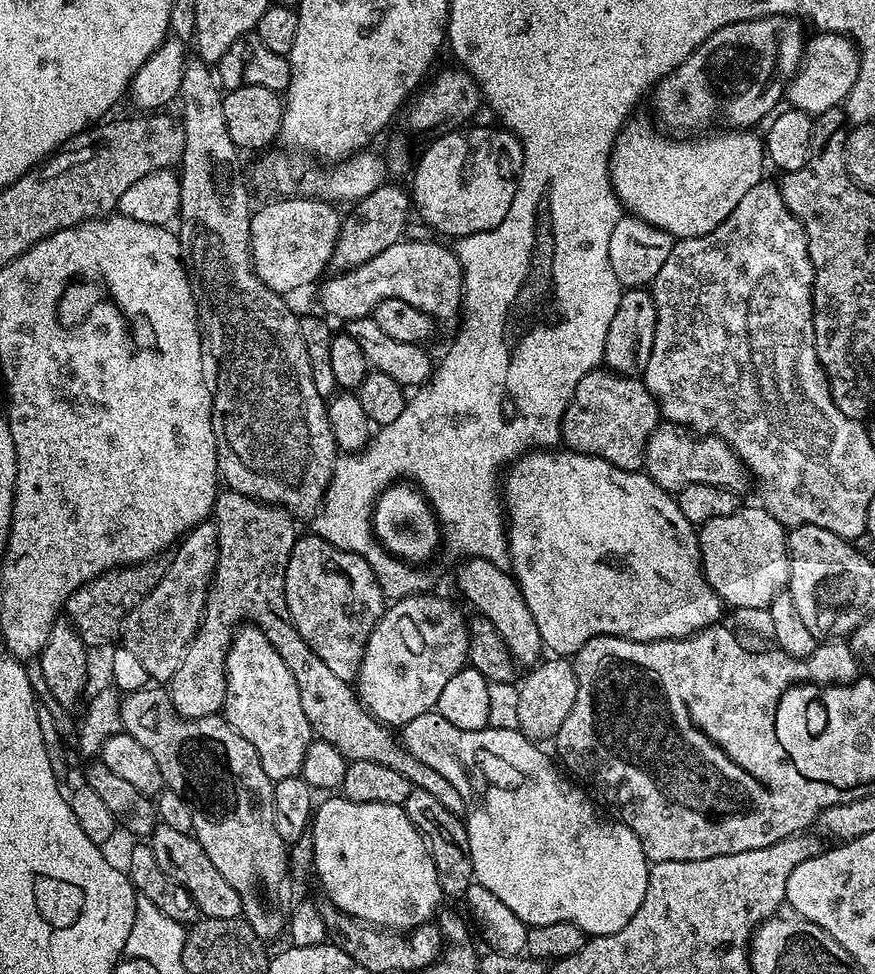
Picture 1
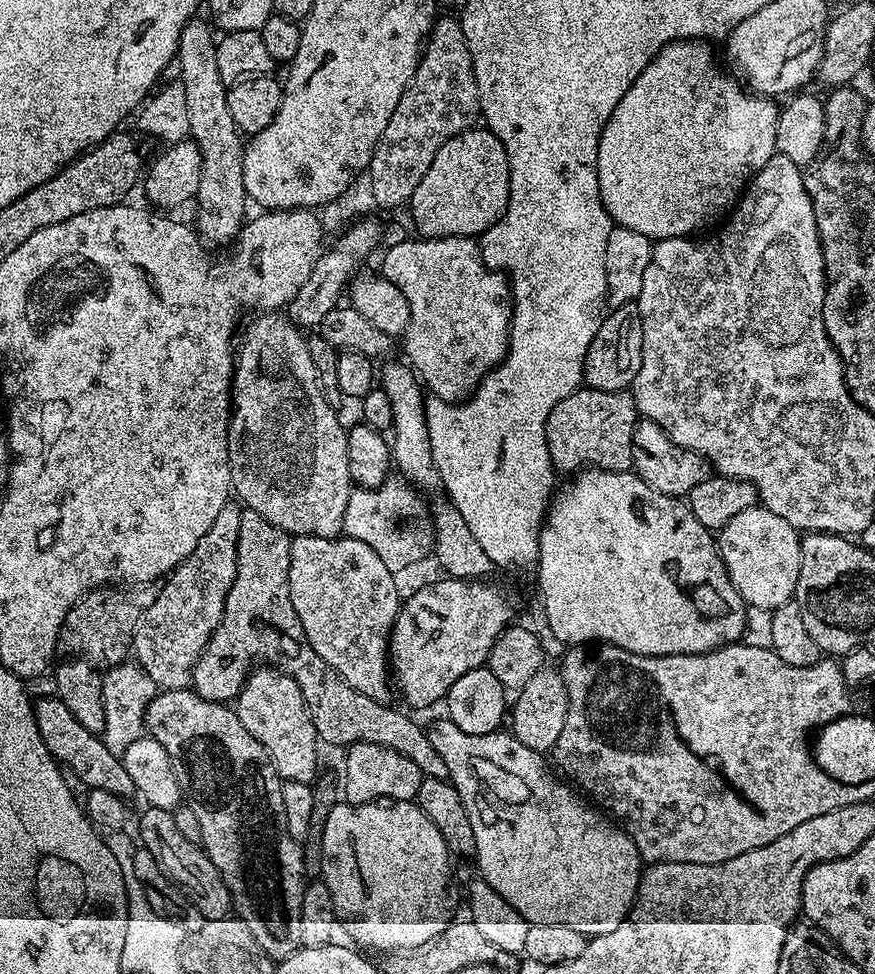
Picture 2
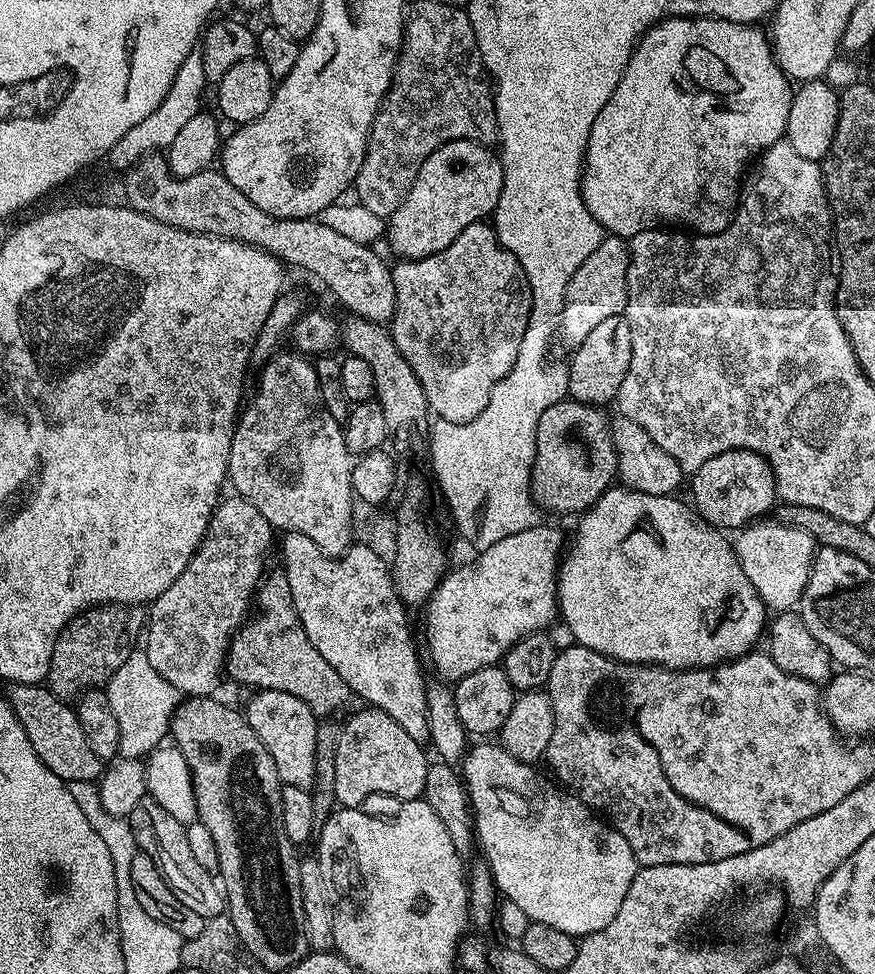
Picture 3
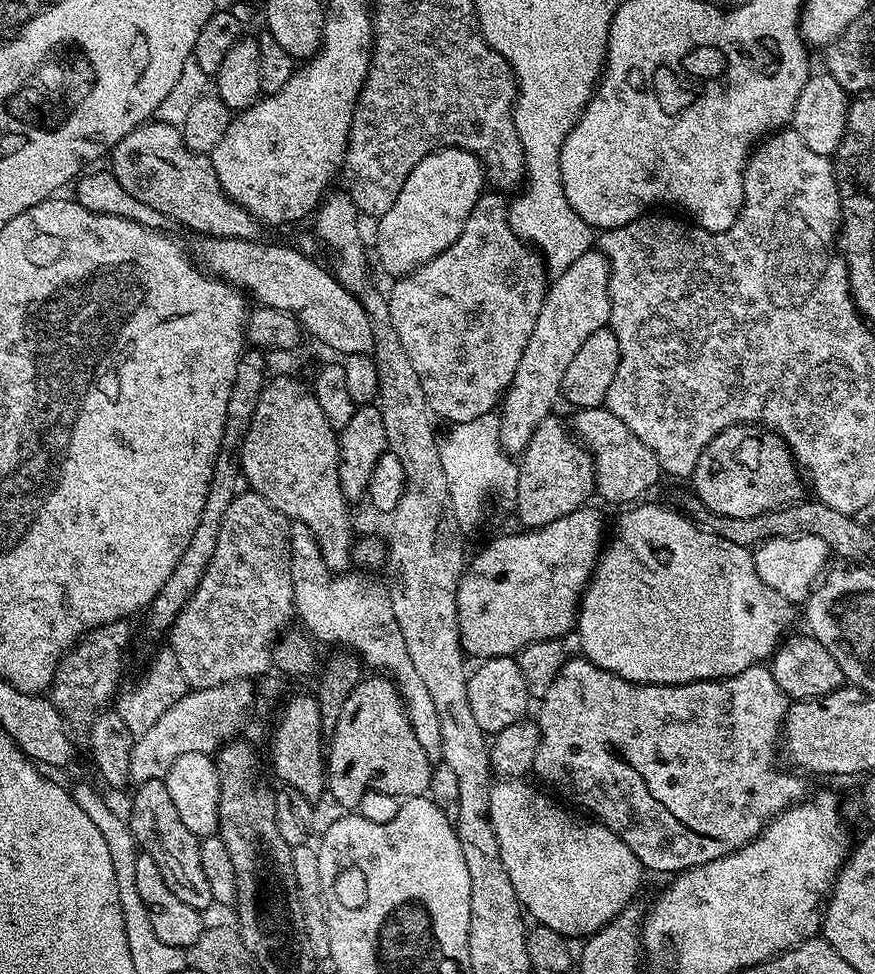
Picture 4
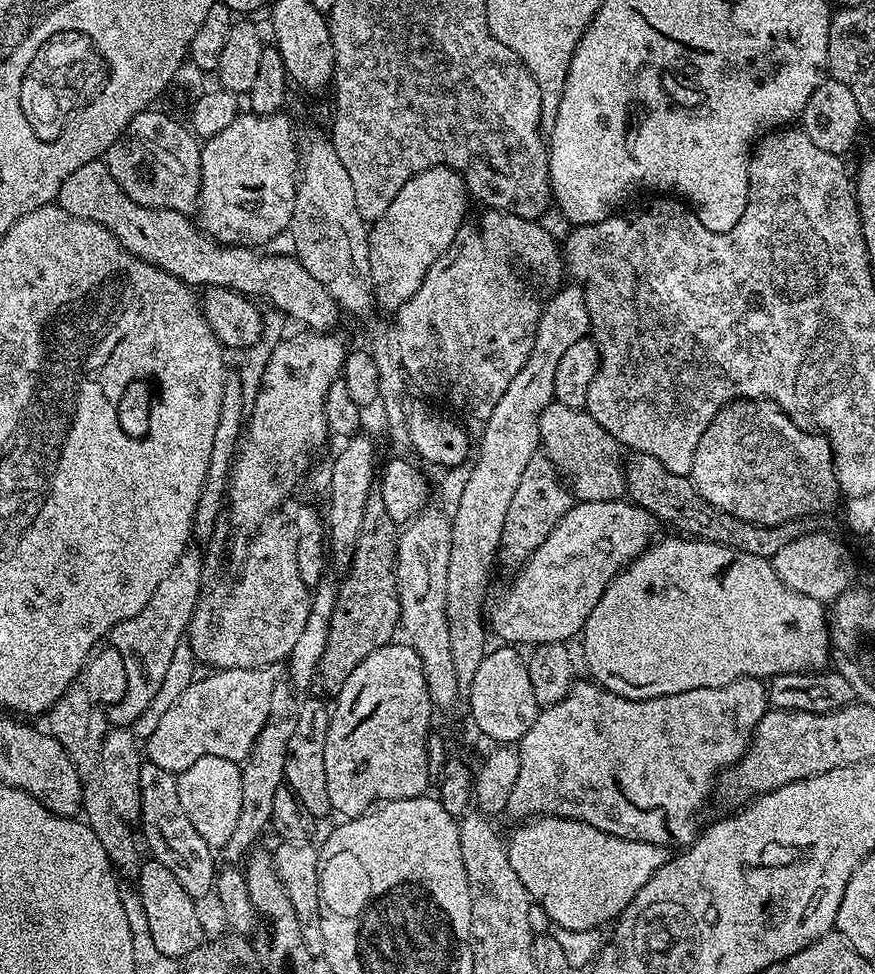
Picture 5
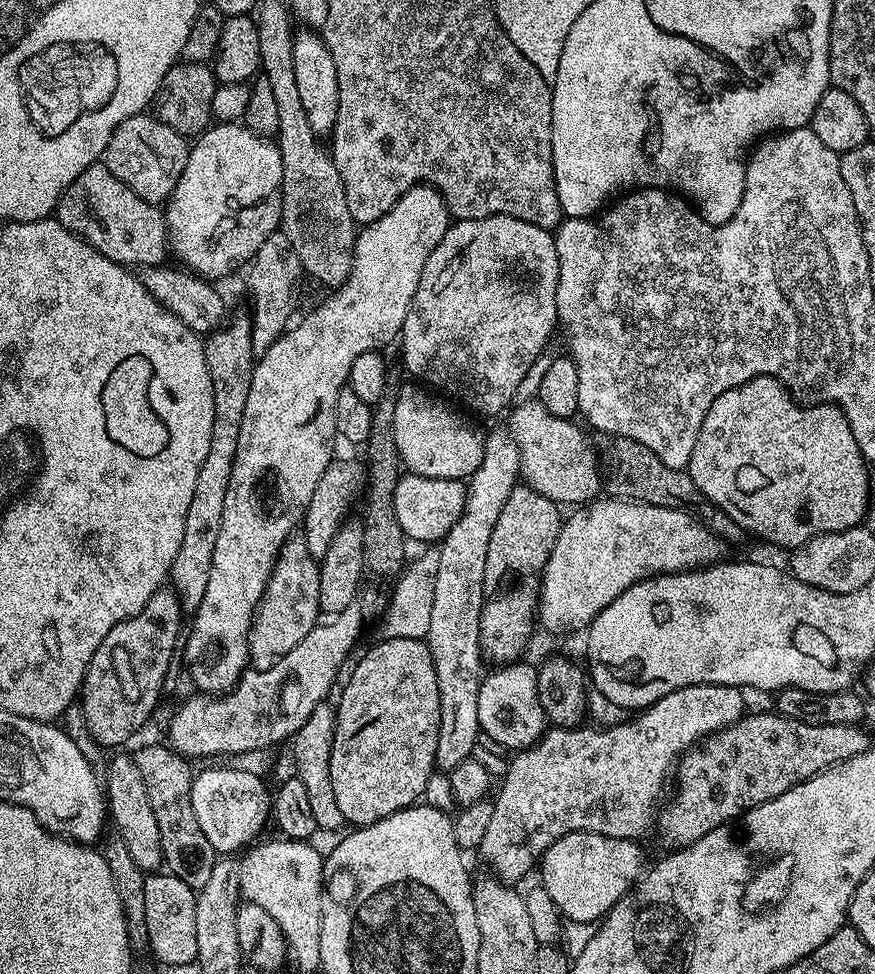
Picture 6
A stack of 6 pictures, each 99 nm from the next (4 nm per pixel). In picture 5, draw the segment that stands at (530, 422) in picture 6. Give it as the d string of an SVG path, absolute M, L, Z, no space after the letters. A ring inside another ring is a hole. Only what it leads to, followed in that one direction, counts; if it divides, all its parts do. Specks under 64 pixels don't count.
M550 403L538 418L538 430L543 455L566 478L577 501L610 502L625 495L622 445L587 410Z

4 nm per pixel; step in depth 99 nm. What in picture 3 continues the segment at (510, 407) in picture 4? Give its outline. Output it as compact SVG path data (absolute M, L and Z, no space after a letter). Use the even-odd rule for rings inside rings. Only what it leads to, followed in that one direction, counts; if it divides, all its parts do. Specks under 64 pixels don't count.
M605 235L603 242L574 270L570 286L566 286L564 305L558 325L558 340L575 350L601 322L611 316L623 316L628 301L628 258L630 244L623 236Z

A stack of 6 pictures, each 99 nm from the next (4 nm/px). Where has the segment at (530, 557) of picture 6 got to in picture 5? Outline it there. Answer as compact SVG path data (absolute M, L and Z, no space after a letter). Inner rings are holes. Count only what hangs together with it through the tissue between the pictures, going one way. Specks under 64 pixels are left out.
M537 454L530 458L518 487L514 489L514 499L506 510L506 523L502 525L502 542L498 553L499 563L511 570L519 569L521 564L550 538L550 530L562 522L562 518L572 509L574 497L569 485L565 483L559 472L548 460L547 456Z

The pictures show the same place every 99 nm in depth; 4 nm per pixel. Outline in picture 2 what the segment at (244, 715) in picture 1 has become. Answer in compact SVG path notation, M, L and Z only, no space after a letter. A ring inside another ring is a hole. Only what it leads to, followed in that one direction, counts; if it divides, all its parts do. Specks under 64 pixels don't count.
M257 667L244 683L244 689L240 691L240 695L234 701L234 707L242 726L246 726L246 730L250 730L250 734L254 734L254 738L258 738L258 742L262 742L281 781L289 780L303 784L312 784L315 781L318 775L318 769L316 769L318 737L306 702L302 698L302 690L298 690L298 682L294 682L294 678L290 678L284 672L277 672L275 668Z

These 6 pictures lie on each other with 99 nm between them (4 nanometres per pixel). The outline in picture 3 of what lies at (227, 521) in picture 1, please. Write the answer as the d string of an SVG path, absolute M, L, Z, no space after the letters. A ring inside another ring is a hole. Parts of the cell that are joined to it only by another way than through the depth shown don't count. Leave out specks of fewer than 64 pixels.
M283 570L269 571L261 580L254 597L254 611L236 629L228 643L226 676L240 684L249 684L252 690L269 688L294 694L294 698L310 706L317 718L335 717L335 712L350 701L348 687L346 682L342 682L338 670L334 670L334 666L314 650L314 642L310 642L298 618L290 594L290 582Z

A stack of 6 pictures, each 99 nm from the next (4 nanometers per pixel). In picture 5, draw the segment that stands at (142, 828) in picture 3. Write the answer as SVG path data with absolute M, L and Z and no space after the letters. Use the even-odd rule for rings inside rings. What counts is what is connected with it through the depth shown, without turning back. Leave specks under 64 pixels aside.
M147 762L141 763L141 766L140 766L140 819L138 821L138 824L139 824L139 827L140 826L144 827L144 840L145 841L143 840L143 843L146 845L146 848L147 848L146 843L148 843L148 848L150 851L152 851L152 852L149 852L151 859L157 860L158 862L162 862L162 866L166 866L166 870L170 870L170 874L174 874L174 878L178 878L178 882L182 882L182 890L186 890L186 894L190 894L194 898L201 898L200 896L204 896L207 894L207 892L209 894L213 891L214 881L216 879L216 875L217 875L217 871L218 871L218 864L217 864L217 861L214 859L214 850L212 849L212 847L210 847L208 845L208 843L206 842L206 838L202 838L202 834L198 834L198 830L194 830L194 826L190 822L190 818L186 818L186 810L182 810L182 802L178 802L178 776L177 776L177 773L171 772L170 770L162 770L162 766L154 766L153 764L150 764Z

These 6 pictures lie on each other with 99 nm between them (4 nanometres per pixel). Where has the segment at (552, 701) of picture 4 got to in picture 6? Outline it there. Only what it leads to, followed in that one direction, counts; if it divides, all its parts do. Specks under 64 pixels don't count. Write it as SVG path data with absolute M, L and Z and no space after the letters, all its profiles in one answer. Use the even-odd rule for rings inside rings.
M695 684L666 694L652 707L637 711L620 724L590 728L549 727L536 743L519 749L509 762L504 781L501 784L499 781L494 792L494 814L490 814L479 855L484 855L497 880L516 886L531 868L533 871L537 867L540 857L551 844L571 832L593 832L606 838L639 841L640 836L646 835L651 828L653 831L657 823L660 795L667 784L669 787L680 757L701 740L738 722L746 712L743 695L741 689L730 686Z

